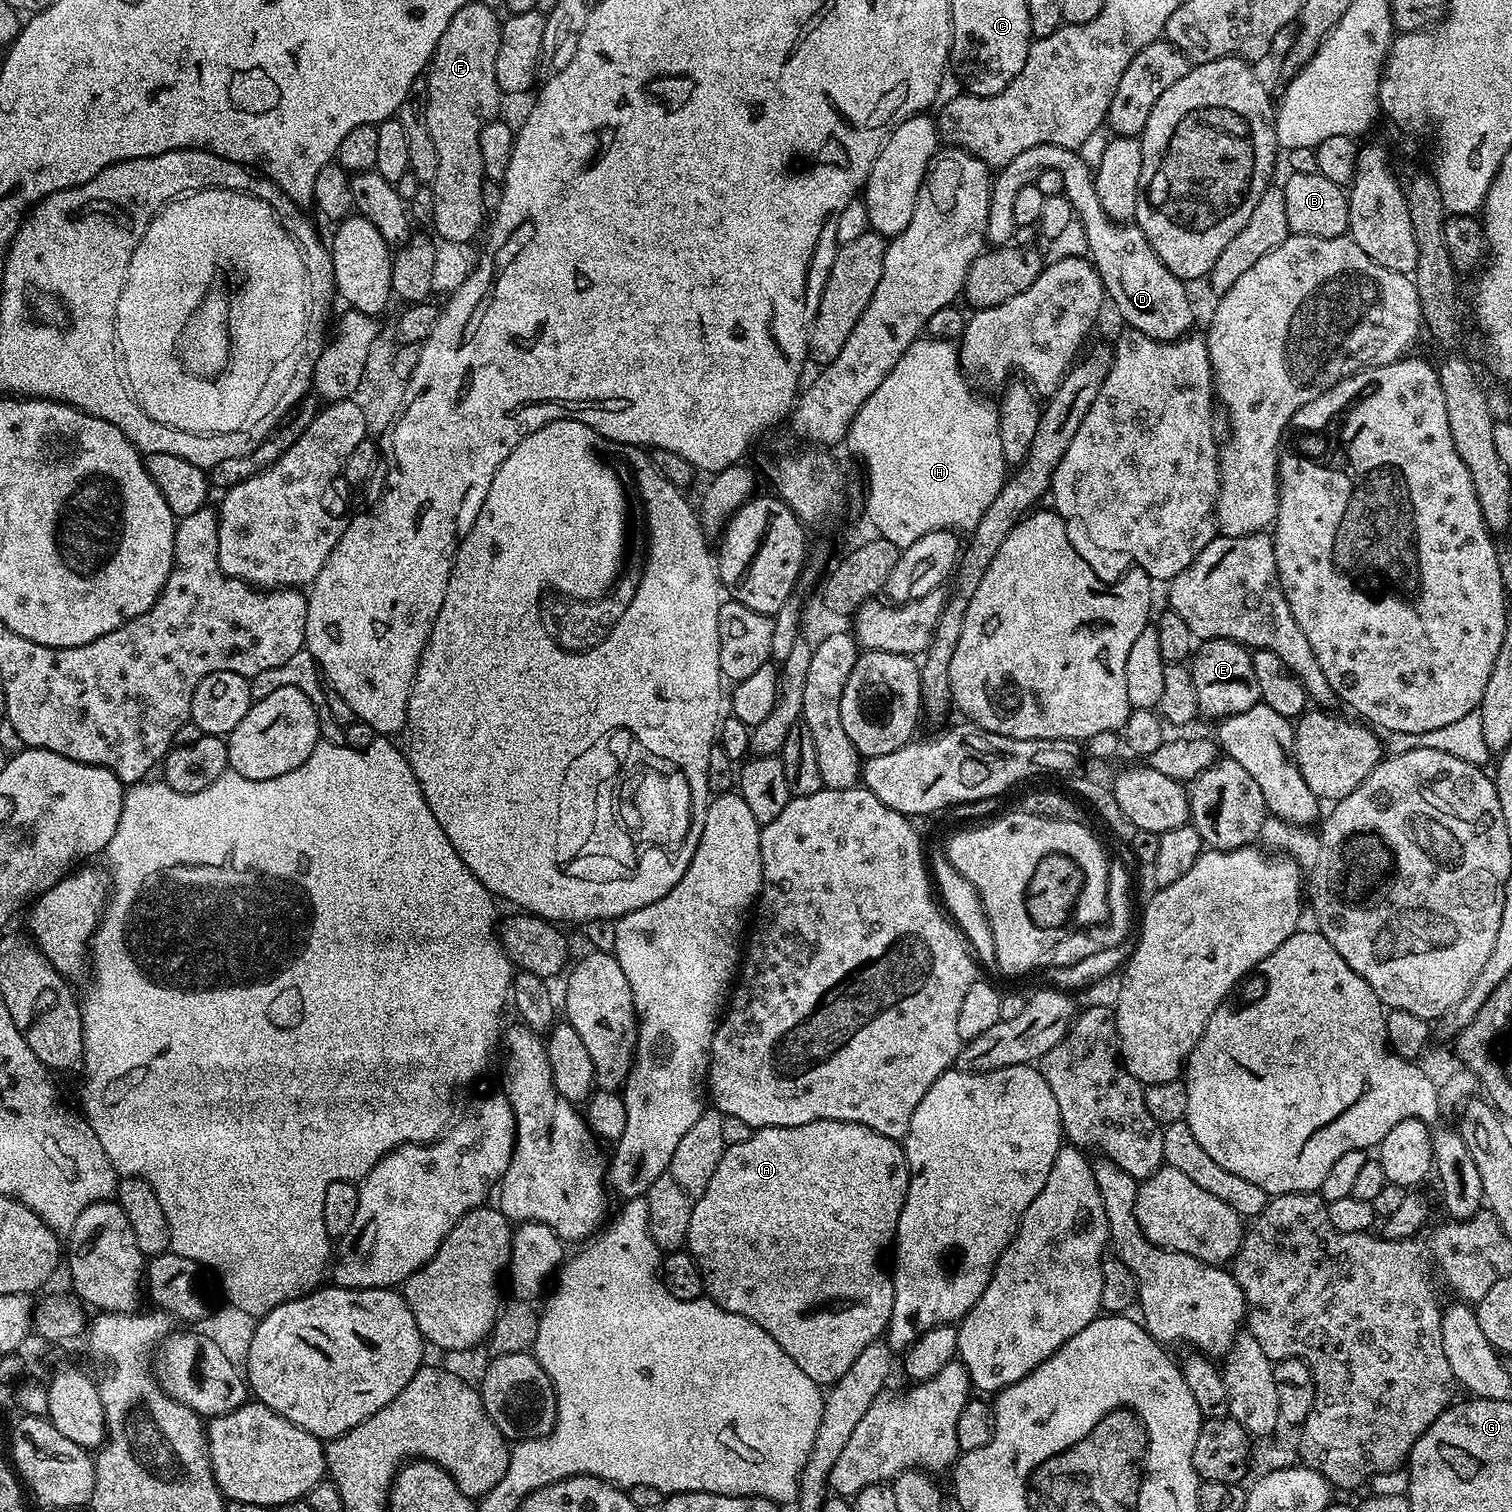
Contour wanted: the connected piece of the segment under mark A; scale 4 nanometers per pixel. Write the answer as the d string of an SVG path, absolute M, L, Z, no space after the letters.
M819 1120L806 1122L806 1126L758 1128L750 1138L746 1138L746 1142L725 1147L714 1170L714 1178L710 1178L702 1198L698 1198L692 1208L686 1251L695 1258L700 1268L707 1299L722 1306L722 1310L730 1310L730 1314L742 1314L750 1318L750 1322L762 1326L762 1330L766 1330L766 1334L770 1334L770 1338L774 1338L774 1342L778 1342L778 1346L782 1346L782 1350L786 1350L786 1354L798 1362L806 1378L821 1386L831 1386L838 1378L842 1378L842 1374L846 1374L846 1370L850 1370L854 1358L858 1358L868 1344L881 1339L888 1331L892 1317L892 1278L888 1259L896 1239L896 1227L906 1202L907 1189L908 1159L903 1143L886 1138L866 1126L854 1122Z

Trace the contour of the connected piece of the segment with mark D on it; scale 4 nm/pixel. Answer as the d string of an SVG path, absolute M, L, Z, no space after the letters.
M1056 150L1051 153L1050 167L1058 170L1064 175L1063 195L1067 196L1072 204L1072 211L1075 219L1084 227L1084 236L1088 239L1090 259L1096 266L1096 273L1100 275L1100 280L1104 283L1104 290L1107 299L1116 307L1118 315L1124 319L1123 323L1134 330L1142 330L1155 340L1171 340L1173 342L1189 335L1193 331L1192 323L1196 316L1192 313L1192 300L1188 297L1185 281L1178 279L1166 266L1162 266L1162 258L1154 254L1146 234L1136 227L1132 222L1117 222L1110 219L1106 210L1102 208L1102 202L1098 202L1098 190L1096 189L1096 178L1093 169L1088 168L1083 162L1079 151L1076 150Z

